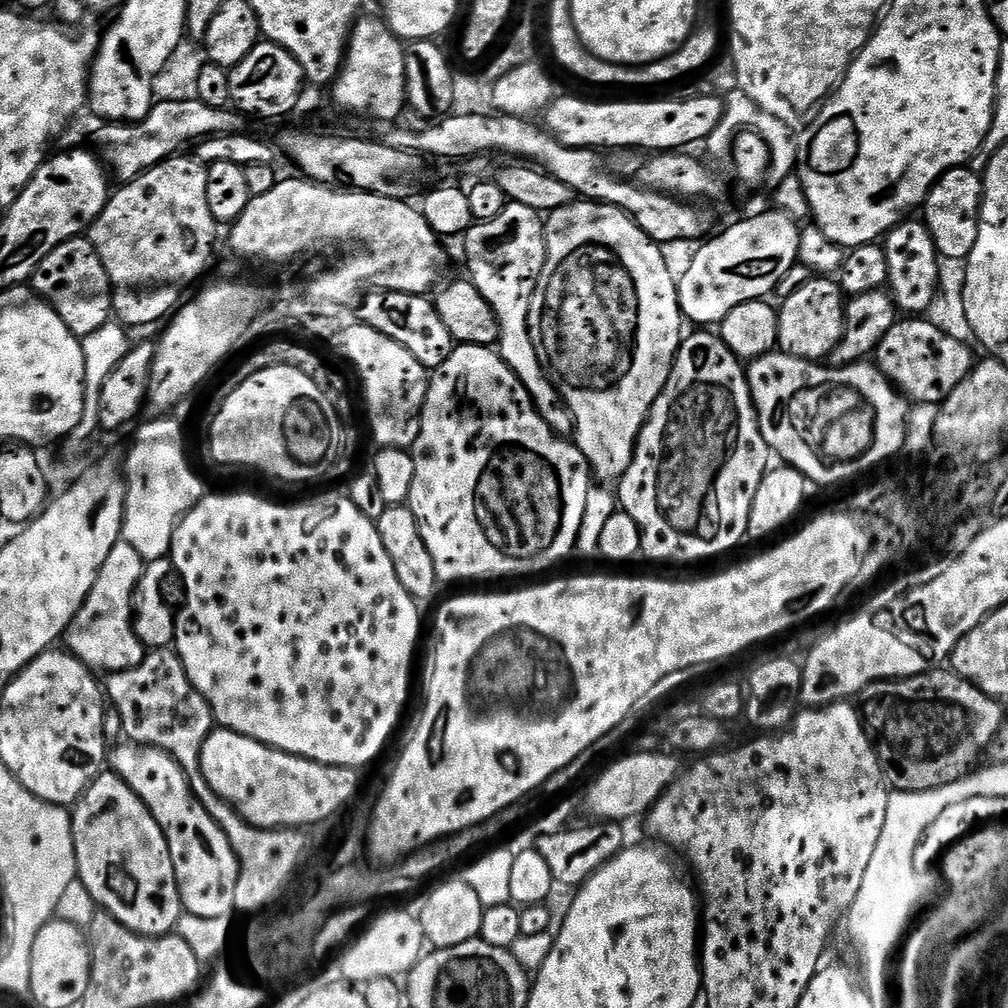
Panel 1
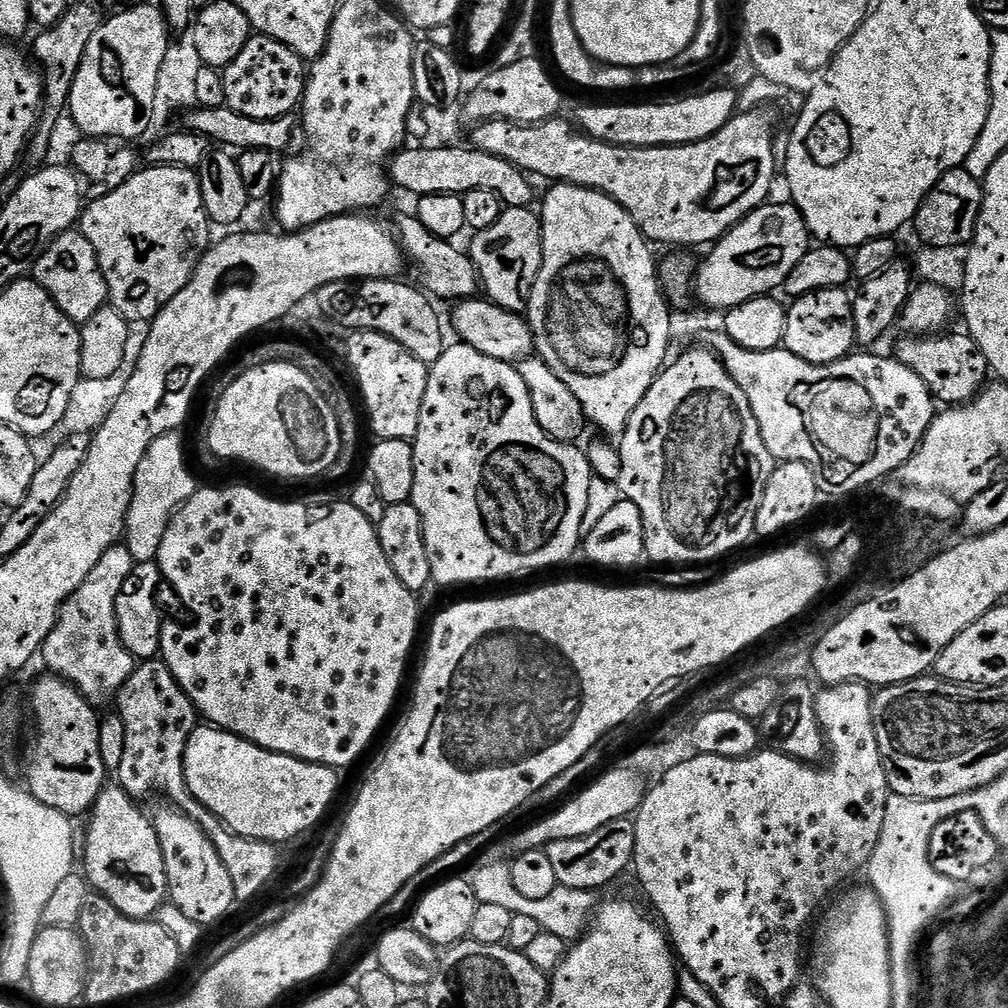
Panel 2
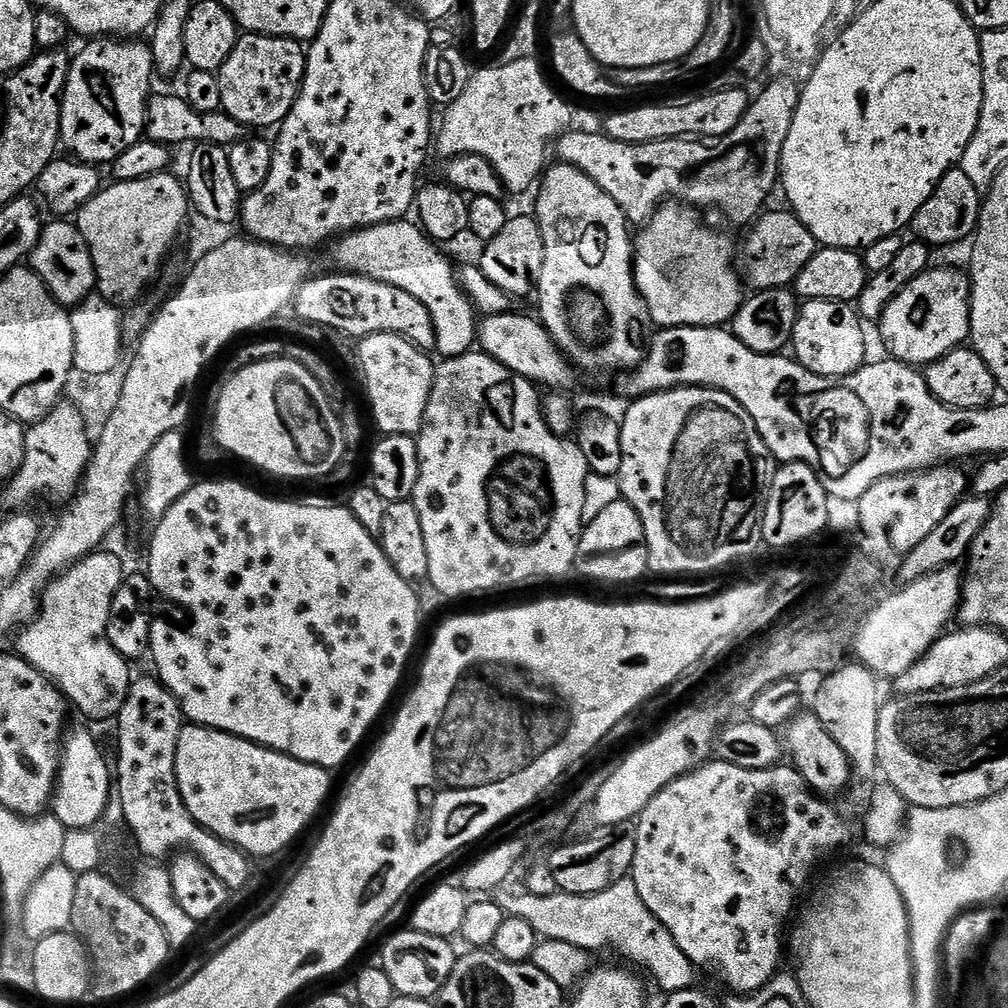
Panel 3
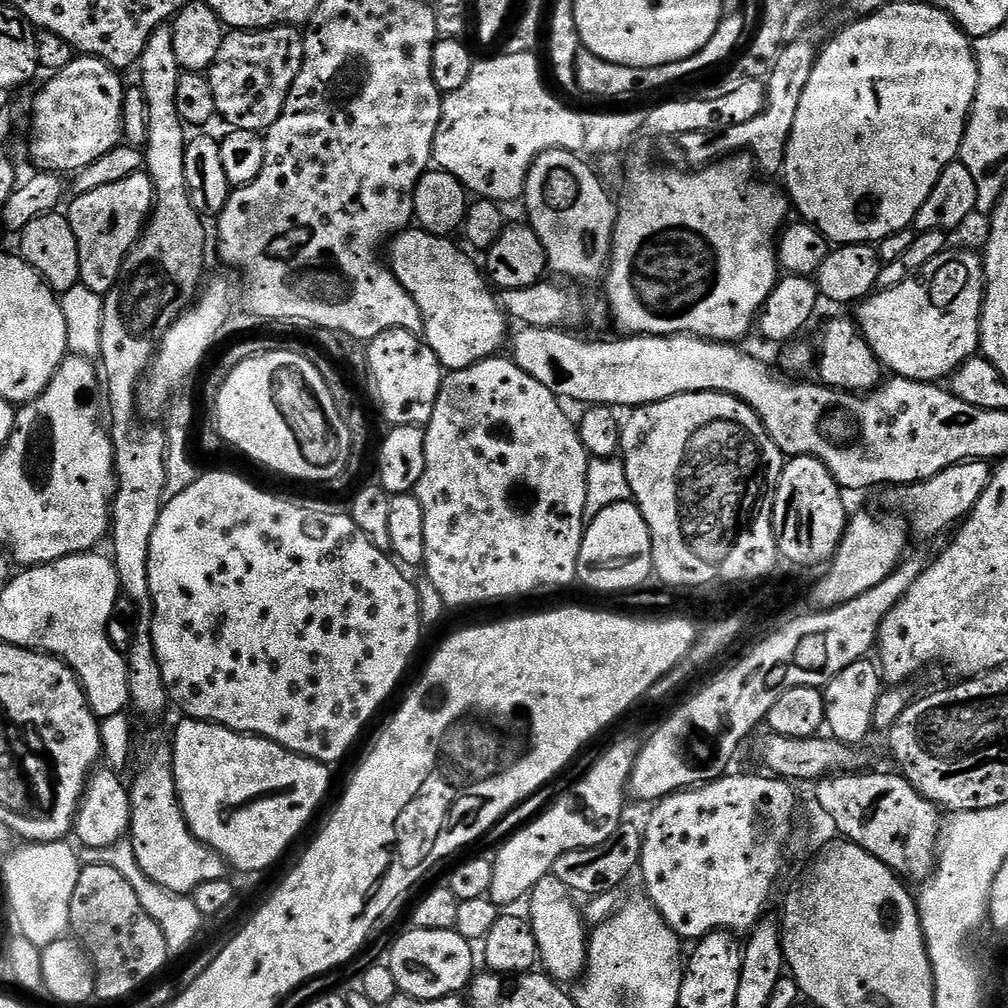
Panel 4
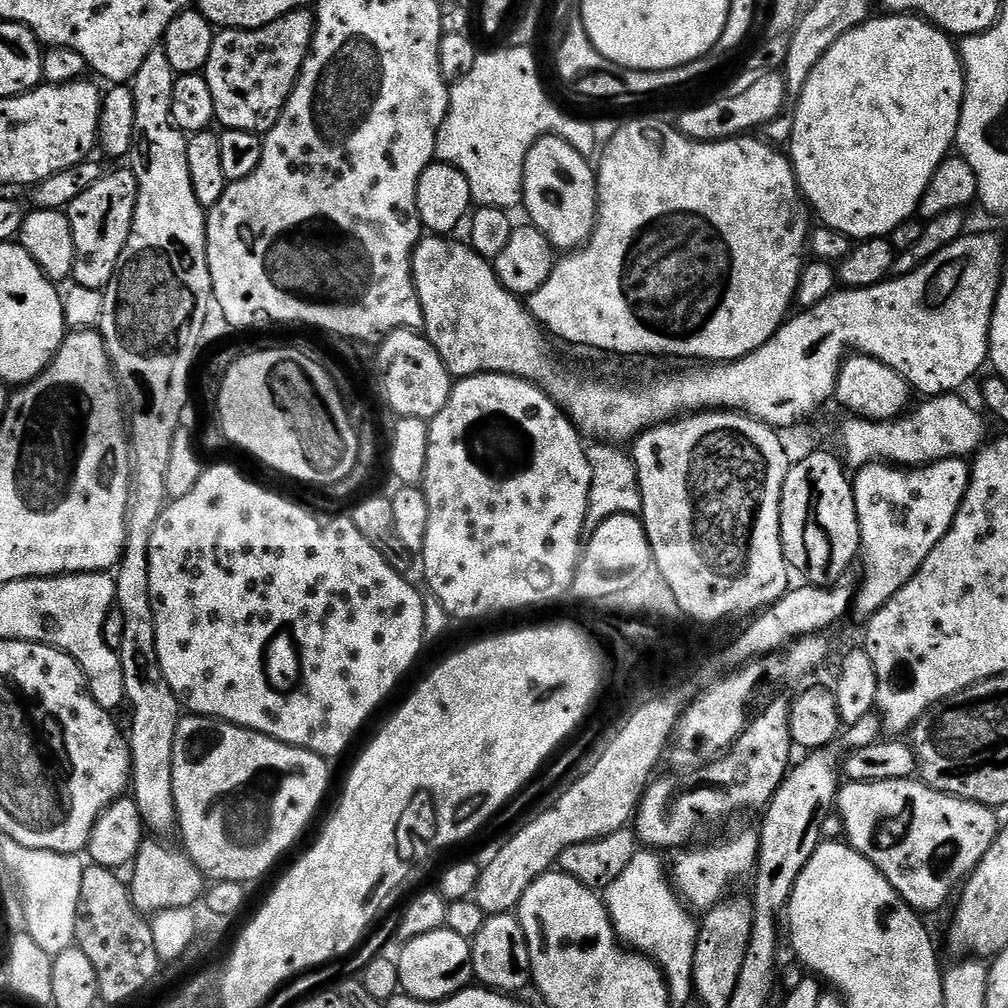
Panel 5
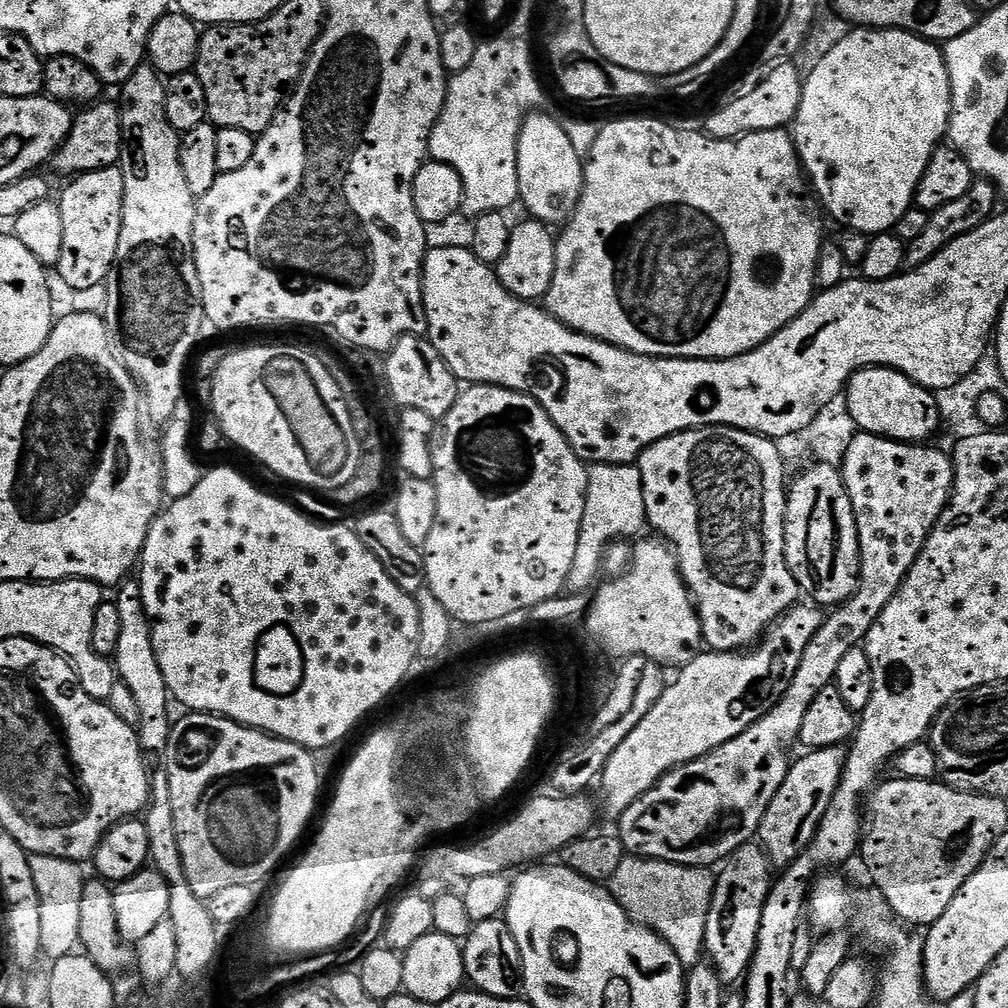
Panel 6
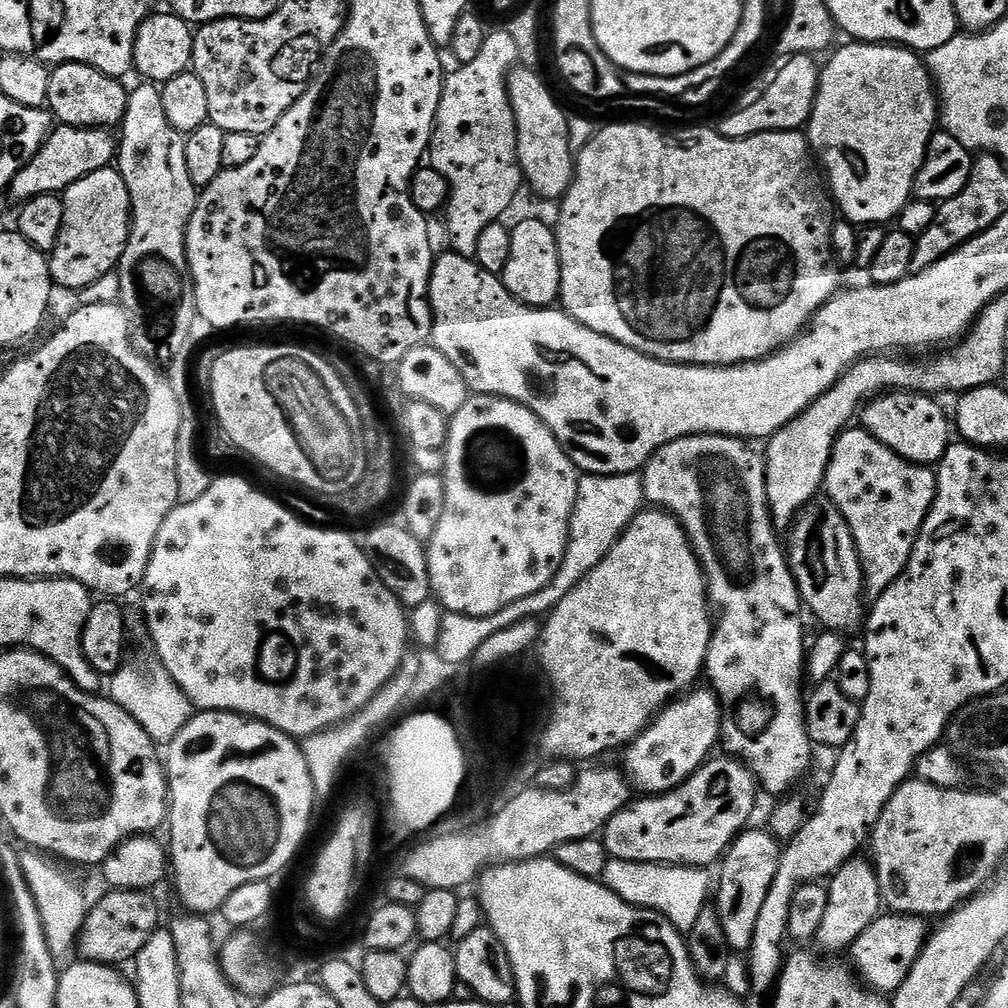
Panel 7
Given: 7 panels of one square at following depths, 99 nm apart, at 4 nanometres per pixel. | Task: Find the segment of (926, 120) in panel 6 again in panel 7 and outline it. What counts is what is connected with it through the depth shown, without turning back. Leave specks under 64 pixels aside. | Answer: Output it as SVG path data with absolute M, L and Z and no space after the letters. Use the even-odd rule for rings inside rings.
M848 42L845 48L838 48L827 57L827 59L829 58L828 65L823 65L820 68L820 85L816 91L814 110L806 125L808 143L811 144L813 153L818 157L819 163L822 165L822 172L826 177L826 184L830 189L830 195L835 207L839 211L840 208L844 211L841 212L843 219L851 220L853 225L856 226L884 226L887 225L887 220L895 221L899 217L901 210L908 204L908 201L913 199L914 178L924 161L930 138L938 128L936 86L932 82L932 75L928 73L927 63L911 48L901 48L894 44L865 44L863 42Z

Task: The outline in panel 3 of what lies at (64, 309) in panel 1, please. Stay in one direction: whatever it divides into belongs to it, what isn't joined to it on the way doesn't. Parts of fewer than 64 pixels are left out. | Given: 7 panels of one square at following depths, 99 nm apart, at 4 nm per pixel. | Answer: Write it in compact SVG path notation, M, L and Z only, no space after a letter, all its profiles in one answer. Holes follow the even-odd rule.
M56 218L51 222L53 224L45 223L40 229L40 237L30 257L30 267L48 287L57 304L75 306L96 292L94 258L90 254L90 246L86 246L86 238L82 238L75 223L64 218Z

